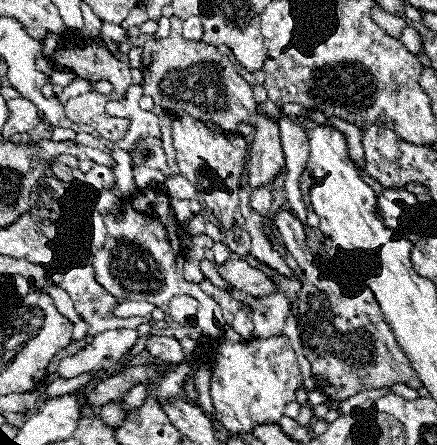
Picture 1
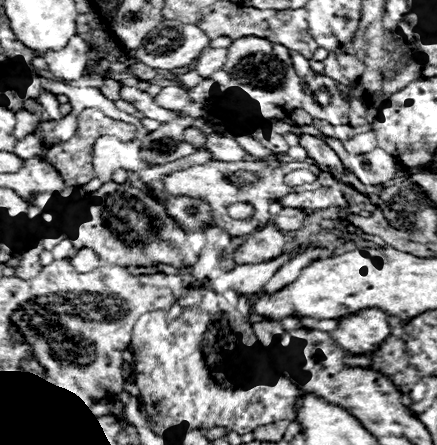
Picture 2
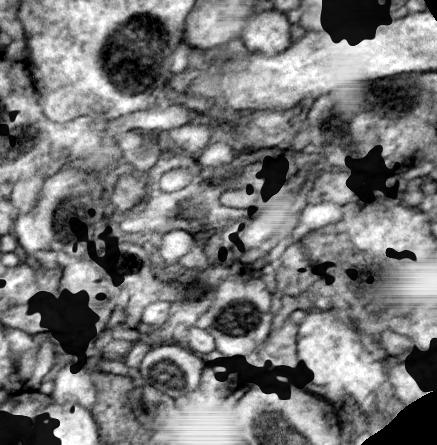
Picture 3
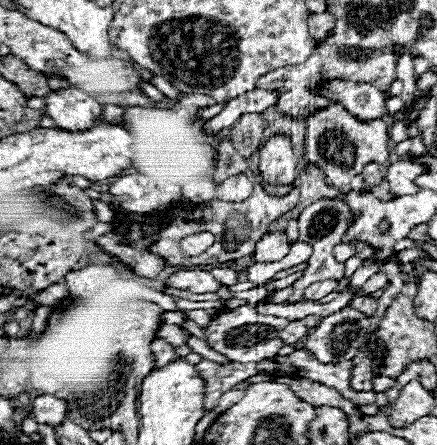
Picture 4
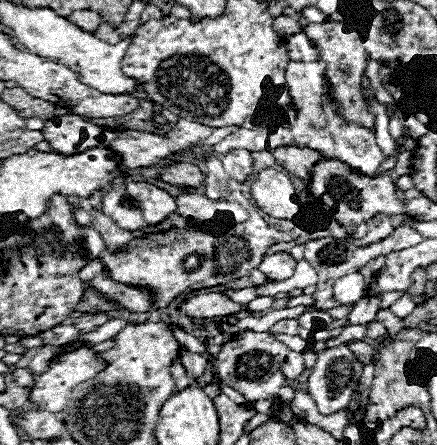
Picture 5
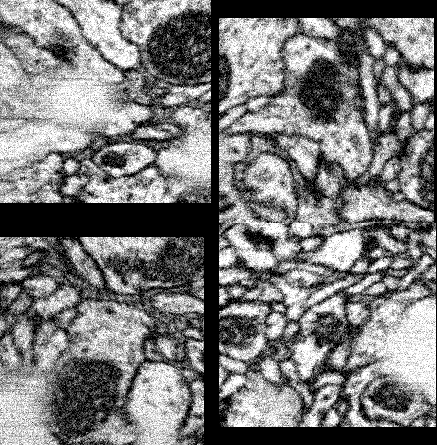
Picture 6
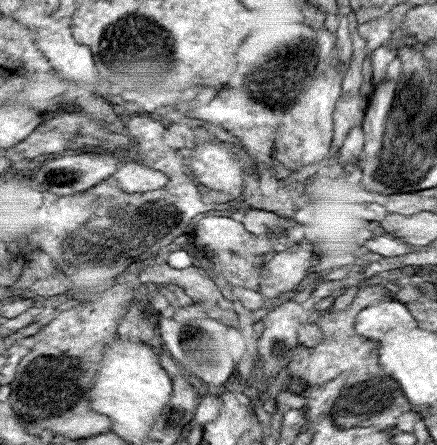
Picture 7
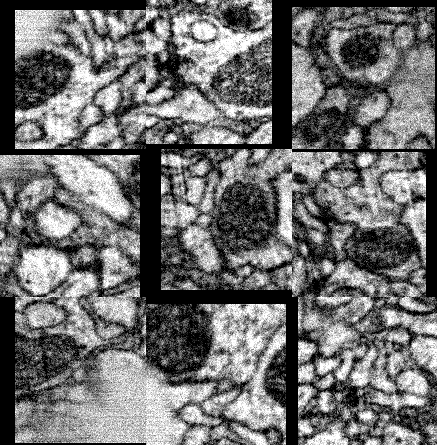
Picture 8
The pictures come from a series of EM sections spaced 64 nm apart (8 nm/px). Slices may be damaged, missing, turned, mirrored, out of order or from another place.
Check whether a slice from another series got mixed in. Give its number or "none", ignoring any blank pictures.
none

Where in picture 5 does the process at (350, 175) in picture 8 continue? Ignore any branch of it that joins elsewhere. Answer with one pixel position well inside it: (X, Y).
(364, 352)

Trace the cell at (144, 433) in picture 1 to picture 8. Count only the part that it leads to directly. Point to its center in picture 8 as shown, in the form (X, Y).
(195, 241)

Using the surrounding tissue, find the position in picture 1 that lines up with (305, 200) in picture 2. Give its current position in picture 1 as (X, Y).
(257, 222)

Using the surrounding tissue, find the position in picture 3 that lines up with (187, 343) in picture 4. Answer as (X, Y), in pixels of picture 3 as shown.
(291, 297)

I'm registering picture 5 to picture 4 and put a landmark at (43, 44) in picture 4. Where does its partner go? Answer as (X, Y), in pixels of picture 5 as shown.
(52, 80)

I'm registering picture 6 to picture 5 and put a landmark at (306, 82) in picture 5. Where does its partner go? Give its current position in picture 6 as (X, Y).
(309, 59)

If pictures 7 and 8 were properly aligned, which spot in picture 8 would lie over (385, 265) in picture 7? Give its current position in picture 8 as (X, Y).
(414, 409)

